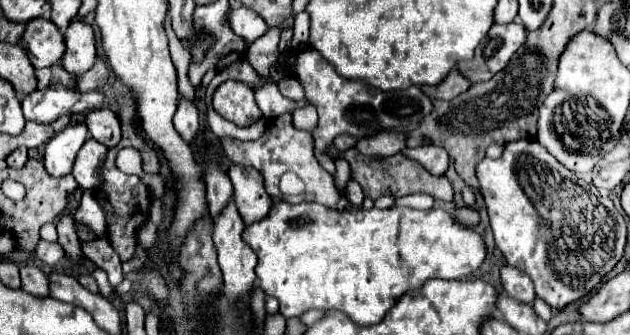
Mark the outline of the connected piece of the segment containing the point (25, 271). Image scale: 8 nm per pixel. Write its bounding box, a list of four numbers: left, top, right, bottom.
[21,266,49,296]

